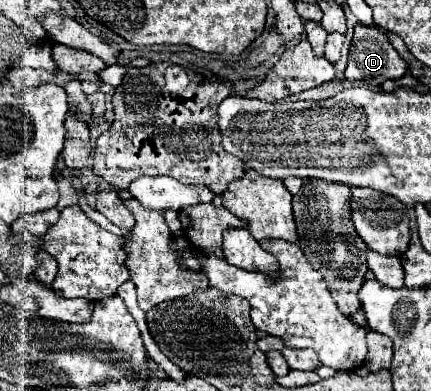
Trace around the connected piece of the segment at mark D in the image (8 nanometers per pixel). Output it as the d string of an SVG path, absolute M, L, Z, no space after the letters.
M357 23L353 43L351 43L351 49L349 49L349 63L347 63L347 69L345 69L345 79L351 81L351 83L357 81L357 83L365 83L369 87L377 87L377 85L385 83L387 79L397 81L405 73L407 73L407 63L393 49L385 31L379 29L379 27L367 27L367 25Z

